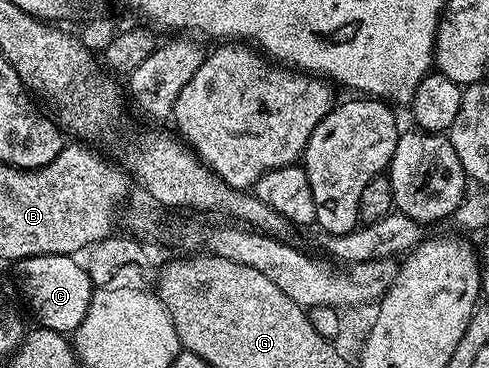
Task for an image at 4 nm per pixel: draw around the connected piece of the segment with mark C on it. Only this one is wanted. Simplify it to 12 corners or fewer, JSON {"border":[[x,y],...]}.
{"border":[[73,255],[17,260],[41,326],[72,333],[92,294]]}

